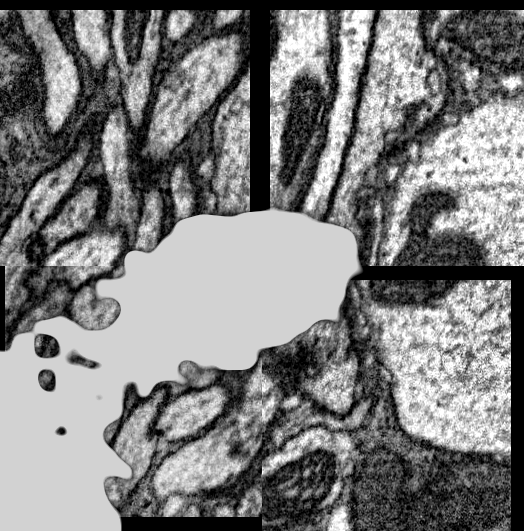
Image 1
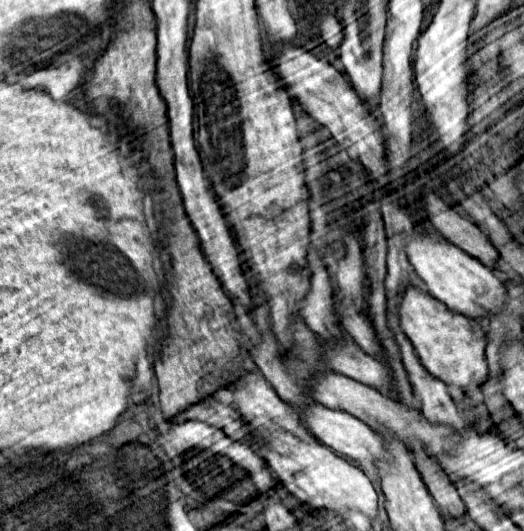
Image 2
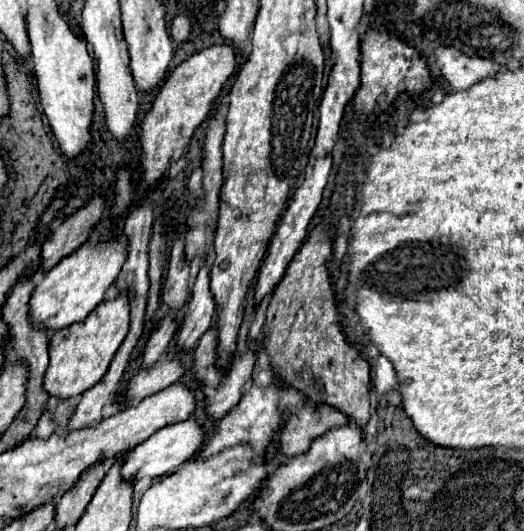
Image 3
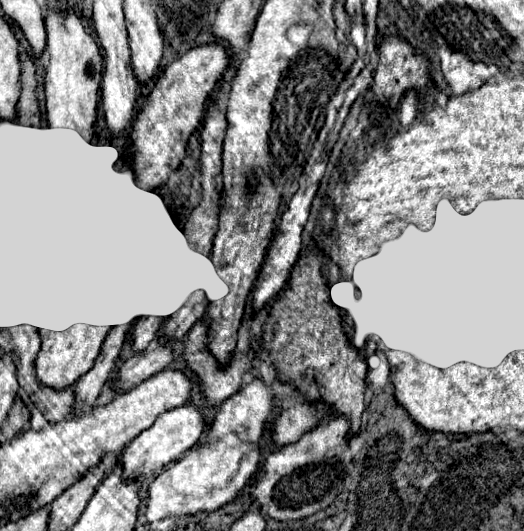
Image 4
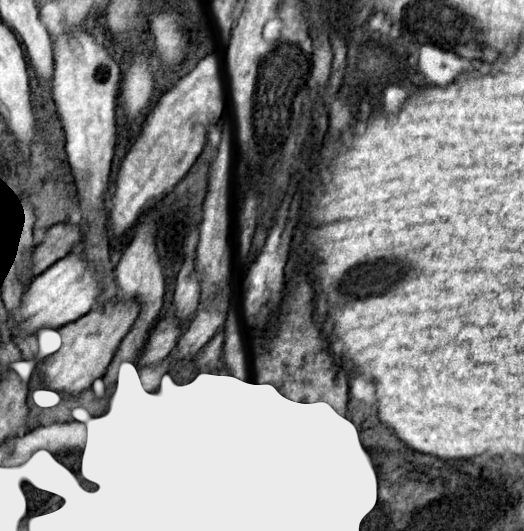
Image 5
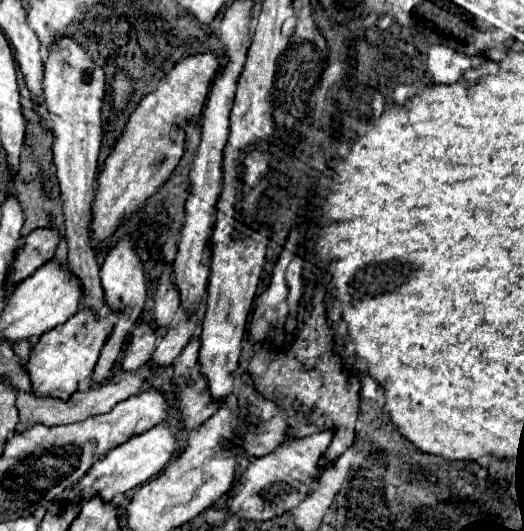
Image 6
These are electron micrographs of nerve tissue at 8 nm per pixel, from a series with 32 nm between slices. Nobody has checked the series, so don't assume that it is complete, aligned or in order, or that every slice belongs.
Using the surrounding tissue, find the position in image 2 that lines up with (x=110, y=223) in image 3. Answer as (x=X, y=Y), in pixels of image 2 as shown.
(x=427, y=228)

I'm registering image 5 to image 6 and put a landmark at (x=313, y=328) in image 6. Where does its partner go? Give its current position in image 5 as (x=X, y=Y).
(x=297, y=330)

